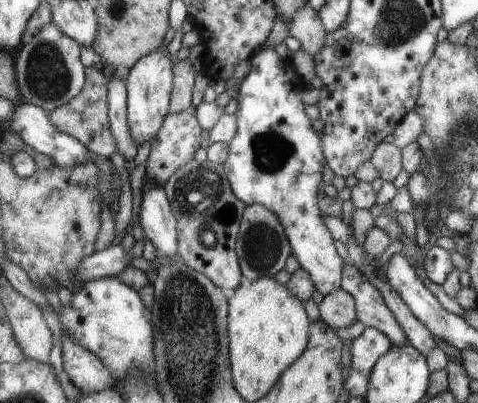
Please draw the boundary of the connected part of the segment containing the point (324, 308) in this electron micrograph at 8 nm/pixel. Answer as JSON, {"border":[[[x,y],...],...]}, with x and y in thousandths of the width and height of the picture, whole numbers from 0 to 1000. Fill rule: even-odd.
{"border":[[[718,717],[684,730],[665,752],[672,794],[701,819],[722,816],[745,797],[741,742]]]}

